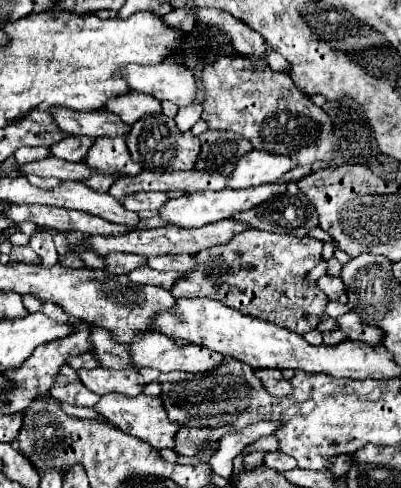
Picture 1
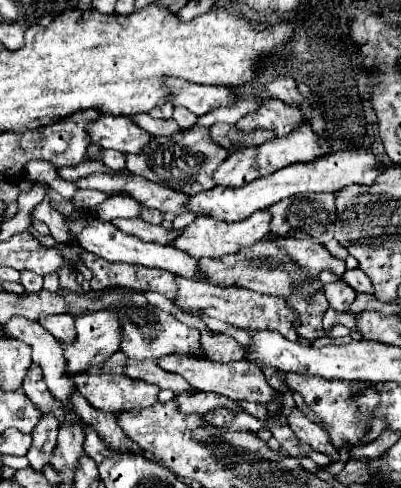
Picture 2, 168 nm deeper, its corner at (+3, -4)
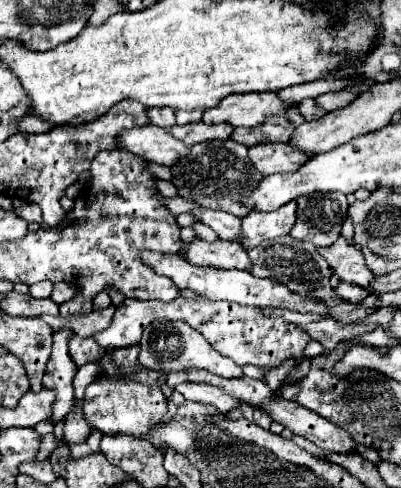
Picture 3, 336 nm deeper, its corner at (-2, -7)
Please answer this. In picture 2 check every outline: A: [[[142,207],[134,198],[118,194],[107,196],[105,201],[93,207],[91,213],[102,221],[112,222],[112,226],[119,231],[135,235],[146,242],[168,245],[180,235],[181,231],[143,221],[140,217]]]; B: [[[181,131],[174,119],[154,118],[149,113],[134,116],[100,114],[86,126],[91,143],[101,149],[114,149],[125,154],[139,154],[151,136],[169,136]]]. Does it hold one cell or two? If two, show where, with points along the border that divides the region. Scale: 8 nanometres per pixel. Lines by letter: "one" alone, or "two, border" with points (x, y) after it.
A: two, border (139, 217), (115, 217), (111, 221)
B: two, border (129, 116), (131, 120), (143, 128), (150, 136)

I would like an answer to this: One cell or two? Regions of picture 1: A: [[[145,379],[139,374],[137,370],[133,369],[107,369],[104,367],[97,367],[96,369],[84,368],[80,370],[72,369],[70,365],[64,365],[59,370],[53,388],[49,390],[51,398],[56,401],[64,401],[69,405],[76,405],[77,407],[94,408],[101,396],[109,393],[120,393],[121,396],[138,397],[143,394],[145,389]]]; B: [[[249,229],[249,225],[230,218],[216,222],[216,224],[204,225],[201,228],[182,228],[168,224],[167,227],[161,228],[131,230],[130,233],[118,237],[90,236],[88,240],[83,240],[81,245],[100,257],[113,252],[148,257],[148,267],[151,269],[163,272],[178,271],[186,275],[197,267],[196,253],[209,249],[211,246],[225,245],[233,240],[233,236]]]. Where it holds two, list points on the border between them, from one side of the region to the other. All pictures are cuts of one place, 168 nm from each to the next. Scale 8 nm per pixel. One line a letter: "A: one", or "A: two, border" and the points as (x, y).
A: two, border (77, 370), (76, 373), (81, 382), (100, 396)
B: two, border (195, 254), (168, 253), (148, 258)

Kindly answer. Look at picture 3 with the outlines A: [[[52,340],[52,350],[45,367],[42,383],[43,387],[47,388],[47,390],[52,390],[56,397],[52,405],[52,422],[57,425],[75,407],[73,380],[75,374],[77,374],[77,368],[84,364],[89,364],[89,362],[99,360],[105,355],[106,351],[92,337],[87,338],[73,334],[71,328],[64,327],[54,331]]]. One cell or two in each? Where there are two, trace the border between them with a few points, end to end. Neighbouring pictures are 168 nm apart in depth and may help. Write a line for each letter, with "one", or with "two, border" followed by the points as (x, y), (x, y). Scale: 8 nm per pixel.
A: two, border (73, 334), (68, 341), (67, 350), (70, 359), (78, 366)

